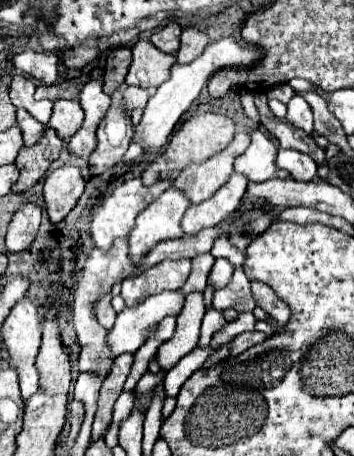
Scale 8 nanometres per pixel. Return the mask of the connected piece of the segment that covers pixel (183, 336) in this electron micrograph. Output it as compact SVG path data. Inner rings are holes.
M191 292L185 298L185 306L177 316L177 330L171 340L159 346L157 364L161 370L171 370L185 354L197 348L199 342L199 328L205 314L205 300L201 292Z

